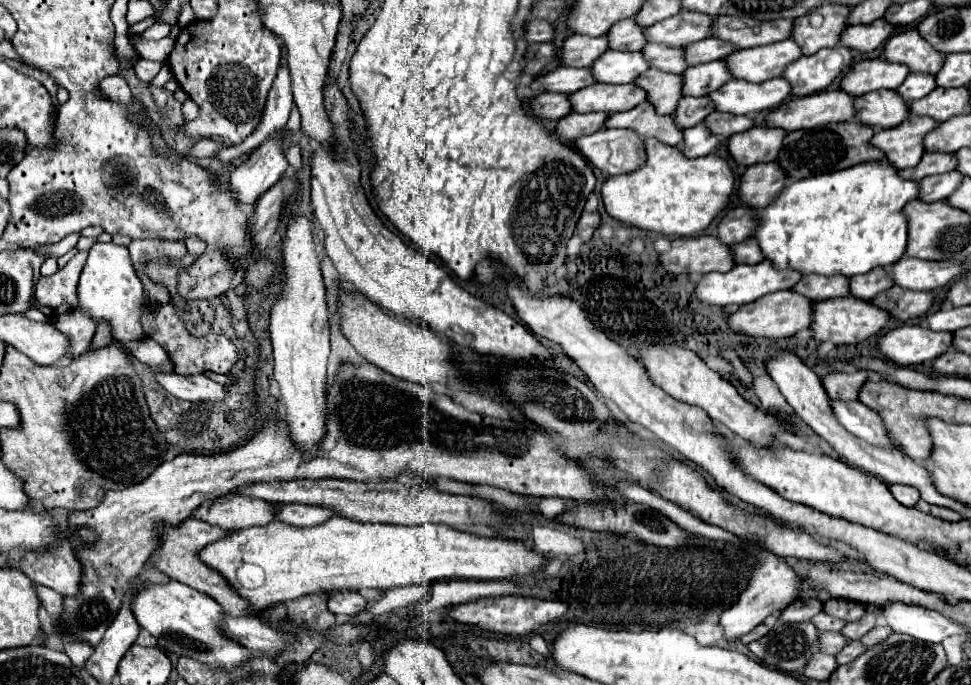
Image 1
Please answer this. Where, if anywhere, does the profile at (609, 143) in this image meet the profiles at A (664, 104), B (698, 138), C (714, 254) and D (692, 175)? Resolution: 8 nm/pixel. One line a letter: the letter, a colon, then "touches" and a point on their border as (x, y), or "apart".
A: apart
B: apart
C: apart
D: touches (633, 169)

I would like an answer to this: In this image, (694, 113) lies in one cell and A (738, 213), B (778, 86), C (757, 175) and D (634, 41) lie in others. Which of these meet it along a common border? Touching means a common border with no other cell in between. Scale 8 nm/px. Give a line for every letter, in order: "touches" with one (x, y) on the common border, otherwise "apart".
A: apart
B: touches (711, 102)
C: apart
D: apart

